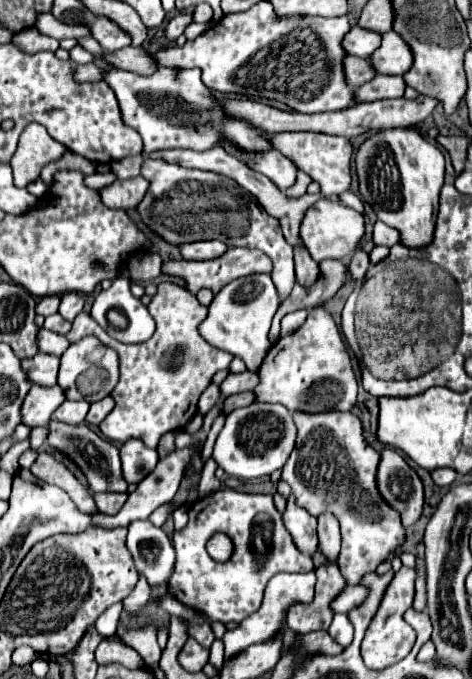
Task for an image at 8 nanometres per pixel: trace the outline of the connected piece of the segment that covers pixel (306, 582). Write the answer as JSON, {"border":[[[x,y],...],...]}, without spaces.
{"border":[[[280,572],[274,578],[270,578],[270,582],[266,586],[266,592],[264,592],[262,606],[254,614],[250,614],[246,620],[242,620],[236,630],[228,630],[224,634],[224,638],[222,638],[222,642],[224,642],[224,658],[234,658],[234,654],[240,654],[242,650],[246,650],[246,646],[252,646],[252,644],[258,644],[258,642],[268,642],[270,638],[276,638],[276,636],[282,636],[282,656],[284,654],[292,654],[292,648],[300,646],[300,642],[298,642],[300,634],[294,632],[286,624],[286,614],[288,614],[288,608],[294,606],[294,604],[312,602],[312,598],[314,598],[314,582],[316,582],[314,572],[308,572],[308,574]]]}

